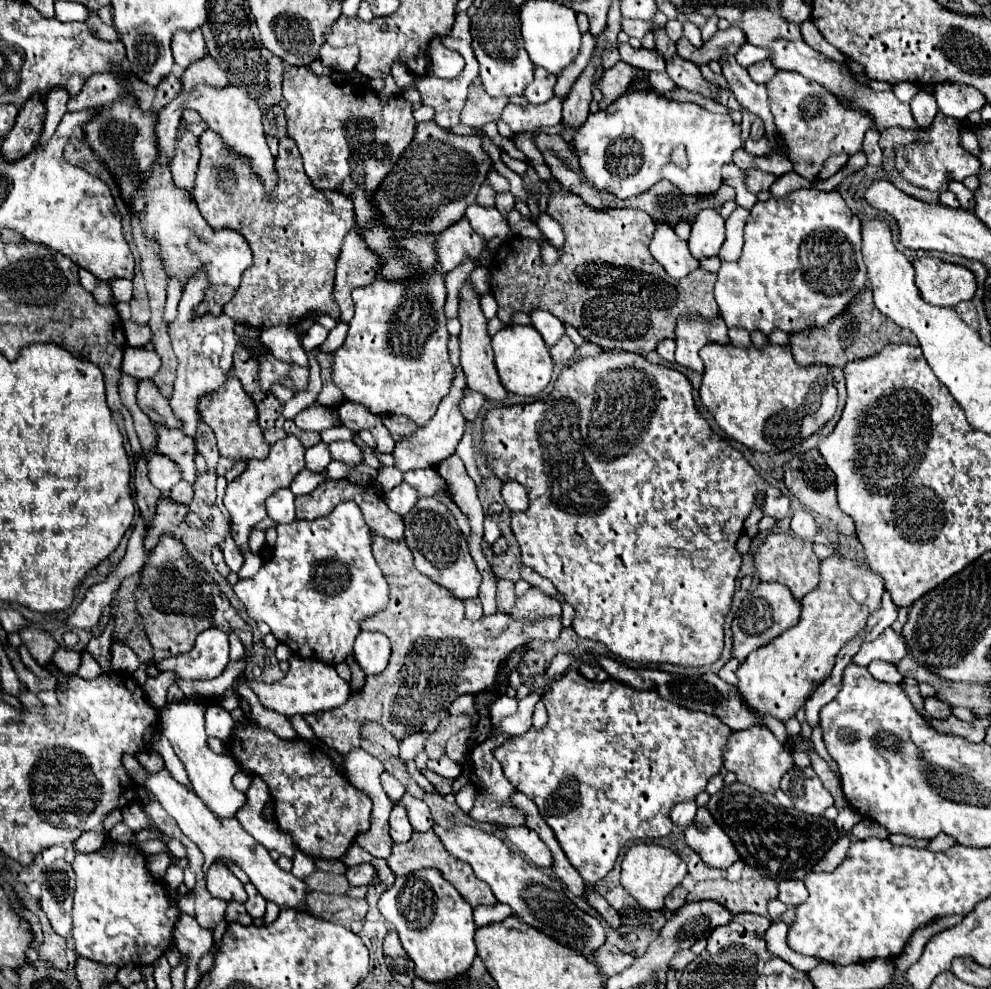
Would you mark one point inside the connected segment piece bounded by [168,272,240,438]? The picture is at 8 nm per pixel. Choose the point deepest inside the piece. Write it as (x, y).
(204, 347)

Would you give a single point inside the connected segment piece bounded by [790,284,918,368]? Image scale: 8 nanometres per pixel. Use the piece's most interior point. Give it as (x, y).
(862, 332)

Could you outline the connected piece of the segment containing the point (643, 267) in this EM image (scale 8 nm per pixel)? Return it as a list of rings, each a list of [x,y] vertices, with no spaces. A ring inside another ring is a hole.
[[[550,180],[550,186],[556,192],[550,196],[546,212],[560,222],[566,238],[564,246],[558,250],[556,264],[548,266],[542,260],[540,242],[532,238],[510,236],[500,244],[490,262],[490,286],[498,302],[498,318],[502,322],[508,322],[510,316],[518,310],[528,314],[536,308],[544,308],[562,322],[570,322],[588,342],[594,342],[604,350],[628,350],[644,356],[650,350],[656,350],[660,340],[674,338],[676,318],[680,314],[698,312],[708,318],[718,314],[718,304],[714,300],[714,272],[696,268],[686,278],[674,280],[664,272],[664,268],[660,268],[660,264],[656,264],[654,256],[648,250],[654,220],[646,212],[632,208],[608,208],[598,212],[590,208],[580,196],[560,188],[554,180]]]

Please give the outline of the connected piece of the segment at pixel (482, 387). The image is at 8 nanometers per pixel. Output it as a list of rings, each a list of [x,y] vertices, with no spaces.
[[[464,280],[460,292],[458,292],[460,304],[458,304],[458,320],[462,324],[462,332],[460,332],[460,366],[466,372],[466,380],[468,380],[468,388],[484,394],[490,400],[504,400],[506,398],[506,390],[502,388],[500,376],[496,372],[496,364],[494,364],[494,350],[492,350],[492,338],[488,336],[488,318],[482,314],[480,310],[480,298],[476,294],[476,290],[472,288],[470,280]]]

